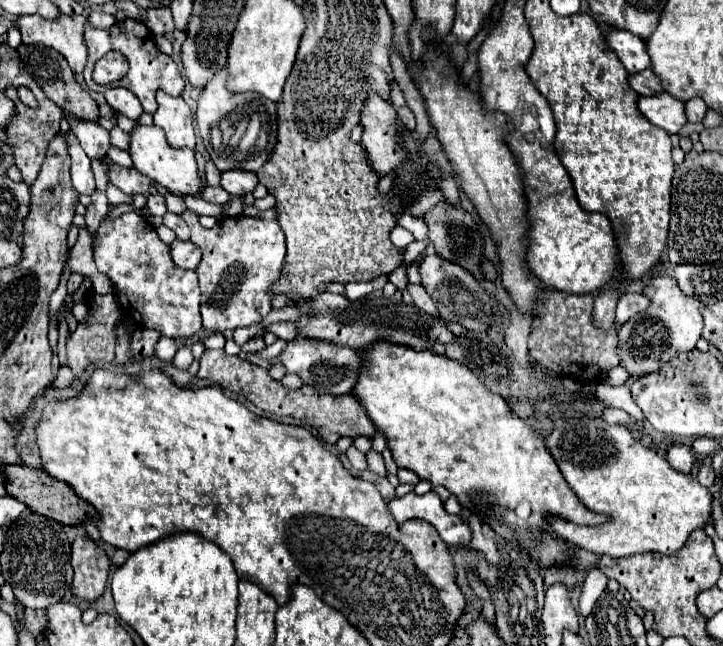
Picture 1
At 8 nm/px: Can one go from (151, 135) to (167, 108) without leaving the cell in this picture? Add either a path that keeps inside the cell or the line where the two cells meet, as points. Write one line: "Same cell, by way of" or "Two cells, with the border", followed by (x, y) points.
Two cells, with the border (154, 125), (158, 126), (158, 128), (162, 128), (163, 133), (166, 137), (166, 142), (169, 144), (169, 147), (177, 149), (188, 147), (195, 149)

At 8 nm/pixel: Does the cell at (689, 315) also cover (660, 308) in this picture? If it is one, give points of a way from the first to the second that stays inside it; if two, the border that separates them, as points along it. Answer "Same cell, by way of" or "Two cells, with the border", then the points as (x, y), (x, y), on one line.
Same cell, by way of (673, 317)

